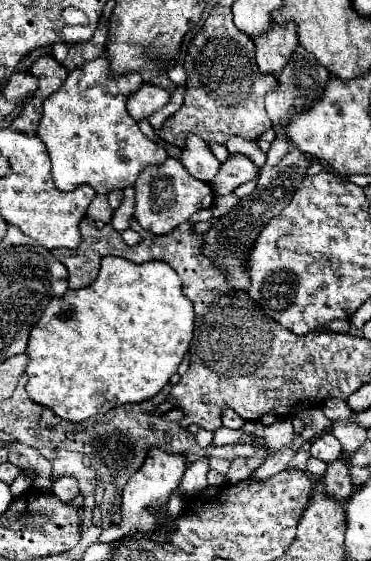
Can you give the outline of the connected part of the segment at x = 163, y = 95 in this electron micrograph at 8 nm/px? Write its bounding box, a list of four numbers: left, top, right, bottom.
[127,84,169,122]

